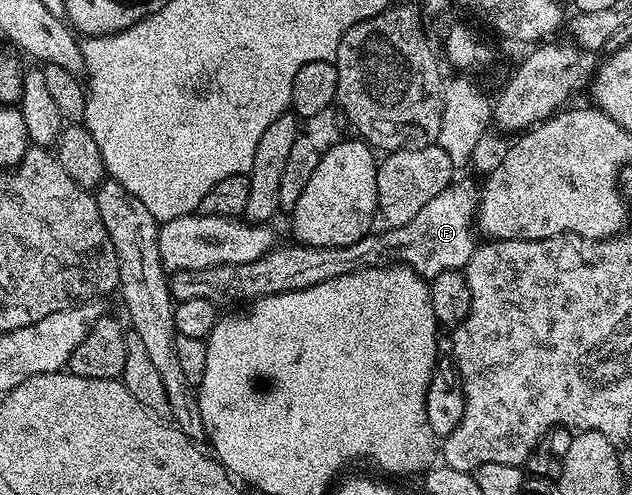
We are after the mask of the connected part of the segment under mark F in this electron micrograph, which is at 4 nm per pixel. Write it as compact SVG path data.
M456 179L448 188L441 190L441 194L437 194L437 198L432 198L430 202L426 204L422 210L414 216L409 222L405 222L405 226L400 228L392 228L390 230L383 230L380 236L376 234L369 234L365 238L361 238L357 242L353 242L349 246L309 246L308 244L301 244L298 242L291 242L288 248L282 248L282 246L276 246L271 249L270 252L266 252L261 258L257 258L253 262L248 264L222 264L221 266L213 266L212 268L206 268L205 270L197 270L196 272L177 272L170 277L169 283L171 286L171 295L176 301L184 300L185 298L205 298L209 302L213 302L217 306L224 306L223 304L235 304L231 306L239 306L244 302L250 302L253 300L260 300L266 296L276 296L277 294L285 294L286 292L296 292L297 290L305 290L309 286L317 286L321 282L329 282L329 278L341 278L341 274L353 274L358 268L370 268L372 266L383 266L388 262L399 261L407 265L408 268L413 269L418 276L424 278L430 278L437 274L445 274L445 270L453 270L454 272L466 269L469 258L475 253L477 247L477 213L479 211L479 189L478 183L474 184L471 180L459 180Z

